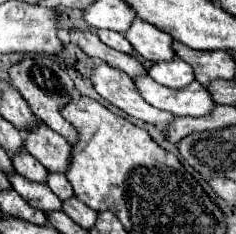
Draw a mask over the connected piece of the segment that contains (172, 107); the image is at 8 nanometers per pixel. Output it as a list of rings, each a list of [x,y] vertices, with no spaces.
[[[141,76],[135,80],[141,96],[161,110],[173,112],[175,116],[203,116],[213,110],[215,100],[207,94],[207,86],[199,82],[191,82],[191,86],[171,90],[167,86],[155,84],[149,76]]]

